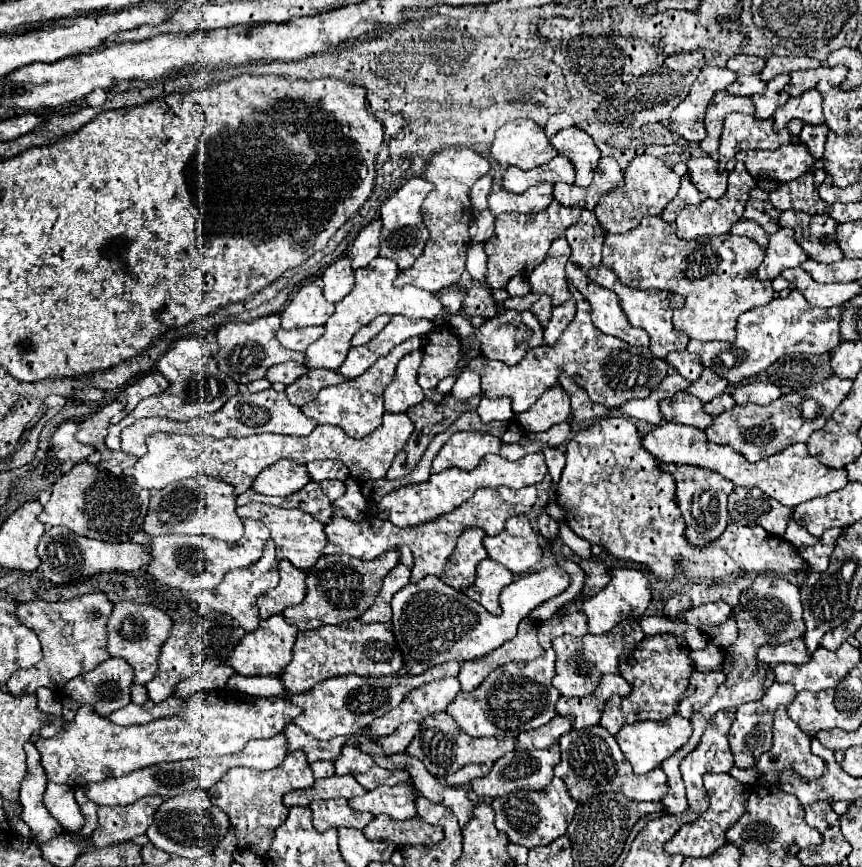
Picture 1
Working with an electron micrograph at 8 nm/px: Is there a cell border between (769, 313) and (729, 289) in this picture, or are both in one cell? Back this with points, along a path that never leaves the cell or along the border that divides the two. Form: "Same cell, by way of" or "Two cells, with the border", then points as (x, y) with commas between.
Two cells, with the border (735, 339), (738, 318), (744, 312), (752, 310), (752, 308), (762, 307), (764, 304), (770, 303), (773, 298)

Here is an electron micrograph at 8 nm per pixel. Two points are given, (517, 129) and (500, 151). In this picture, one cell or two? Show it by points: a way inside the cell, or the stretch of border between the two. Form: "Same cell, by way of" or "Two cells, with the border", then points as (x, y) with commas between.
Same cell, by way of (513, 142)

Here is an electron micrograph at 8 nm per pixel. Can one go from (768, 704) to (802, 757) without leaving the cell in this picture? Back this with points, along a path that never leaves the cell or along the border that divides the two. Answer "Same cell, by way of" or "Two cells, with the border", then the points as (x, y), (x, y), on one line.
Two cells, with the border (754, 767), (759, 757), (764, 752), (768, 752), (771, 745), (773, 745), (772, 730), (776, 710), (778, 710), (779, 705), (787, 707)

